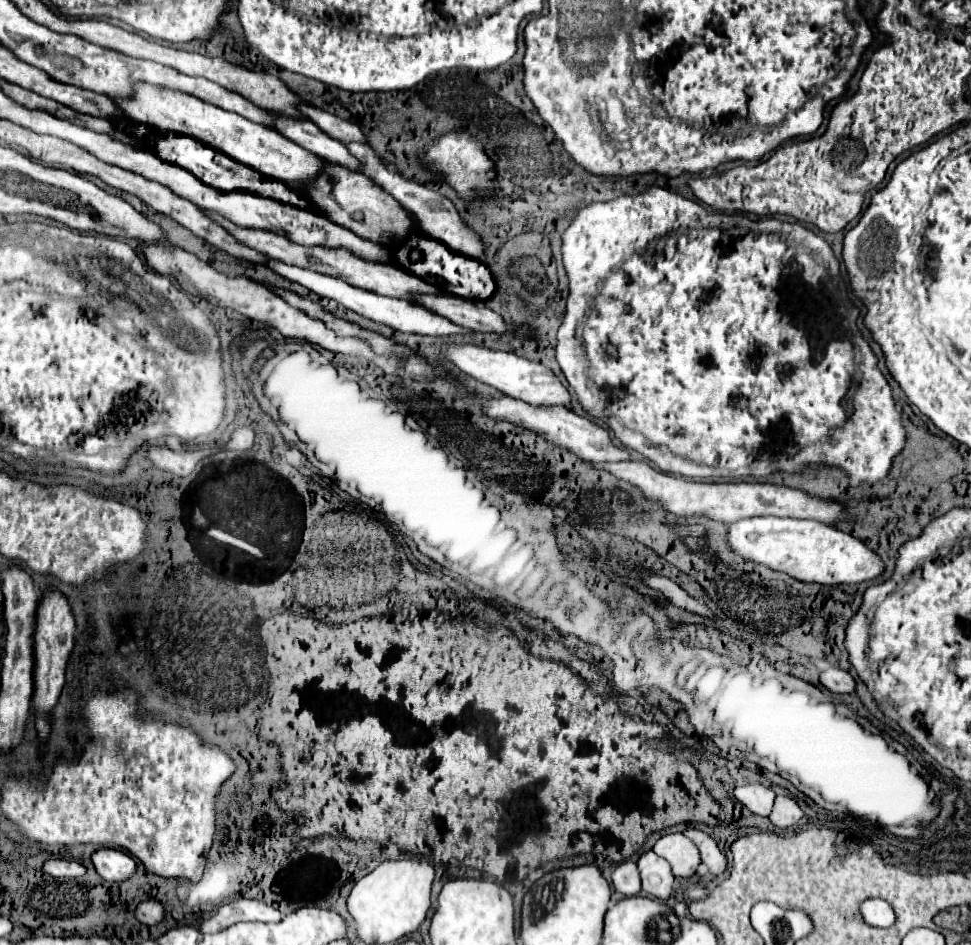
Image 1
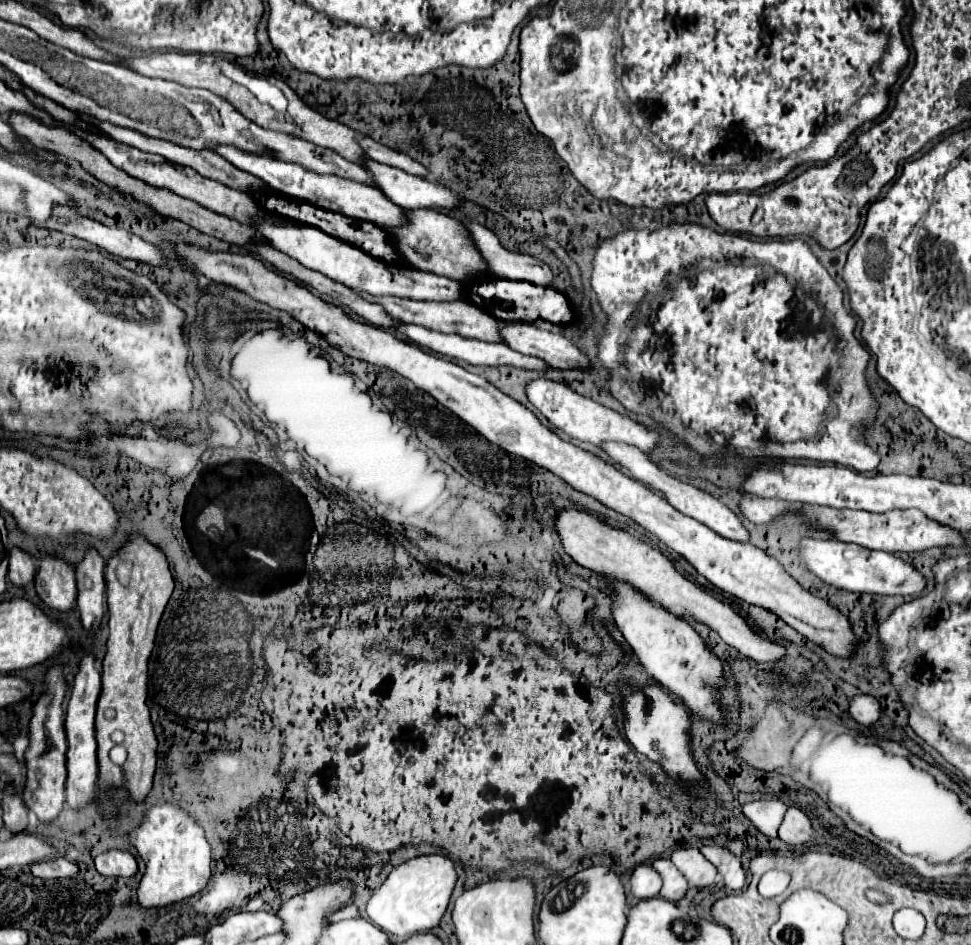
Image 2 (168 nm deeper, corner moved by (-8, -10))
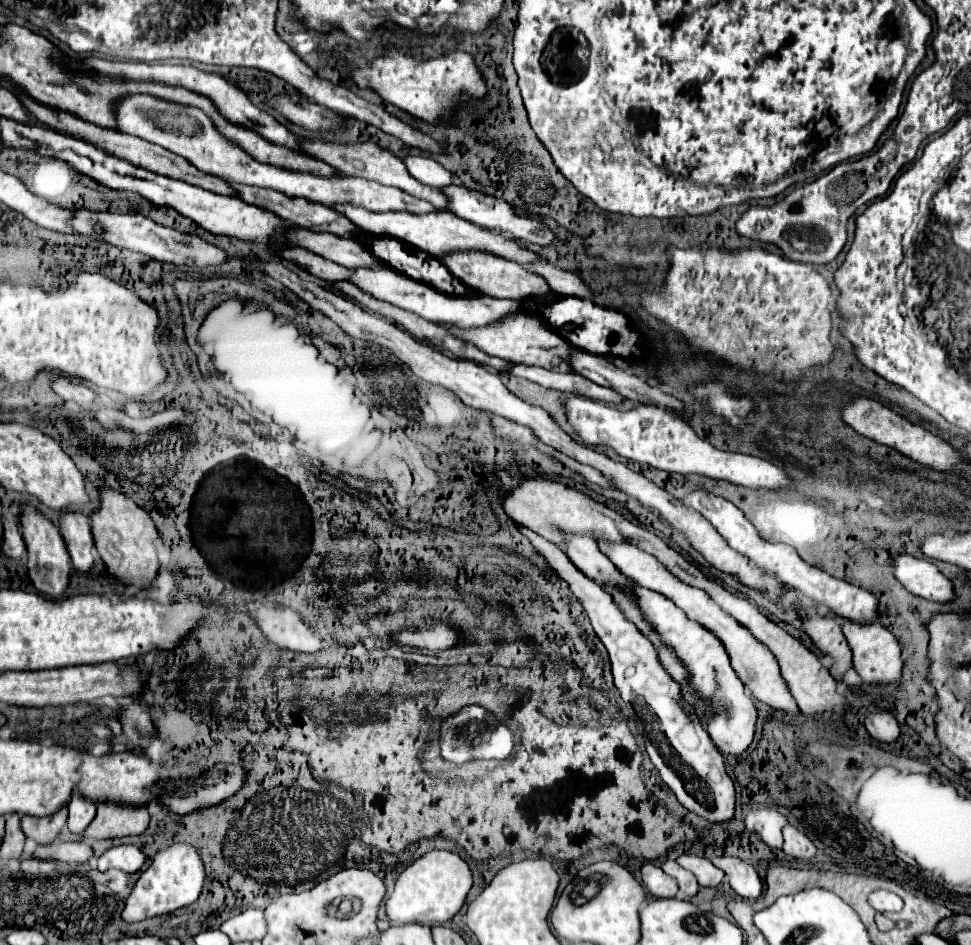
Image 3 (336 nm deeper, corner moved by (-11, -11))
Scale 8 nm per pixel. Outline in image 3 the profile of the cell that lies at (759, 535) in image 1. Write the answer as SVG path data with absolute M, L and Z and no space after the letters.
M897 554L889 558L895 580L911 594L933 600L949 602L953 598L953 584L925 558Z

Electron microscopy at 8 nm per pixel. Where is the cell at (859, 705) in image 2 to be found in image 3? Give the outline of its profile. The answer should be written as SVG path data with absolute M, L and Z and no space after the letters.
M887 710L867 716L865 728L879 742L895 742L899 738L899 724L897 724L895 716Z

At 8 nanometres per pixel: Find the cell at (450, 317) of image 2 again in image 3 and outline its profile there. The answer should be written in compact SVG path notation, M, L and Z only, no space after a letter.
M519 312L515 316L505 316L495 320L493 324L485 324L483 328L455 328L451 324L439 322L441 328L449 330L455 338L461 338L463 342L475 344L479 350L483 350L489 356L499 356L503 360L511 360L511 362L523 362L523 364L535 364L535 366L543 366L547 370L553 372L573 372L569 368L569 350L571 344L567 340L563 340L561 336L557 336L555 332L551 332L541 320L537 320L537 316Z

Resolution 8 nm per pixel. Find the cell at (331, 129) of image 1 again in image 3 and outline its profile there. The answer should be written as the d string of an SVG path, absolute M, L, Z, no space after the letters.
M405 156L403 164L407 166L409 174L419 180L421 184L441 188L451 184L451 172L445 170L439 162L433 158L423 158L423 156Z

